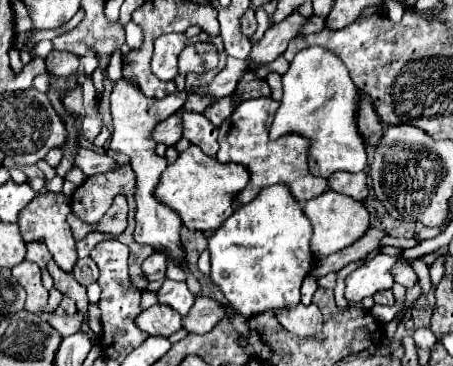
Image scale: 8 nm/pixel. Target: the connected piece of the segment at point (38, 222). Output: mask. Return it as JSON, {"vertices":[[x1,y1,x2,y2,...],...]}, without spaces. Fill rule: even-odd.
{"vertices":[[45,191,41,195,37,195,17,217,17,225,21,227,21,237,25,241,41,241,47,245,47,249,51,251,55,263,63,269,63,271,71,271,75,261,77,261,77,251,75,251,75,241,71,237,71,229,65,221,65,217,71,213,71,203,67,197]]}

